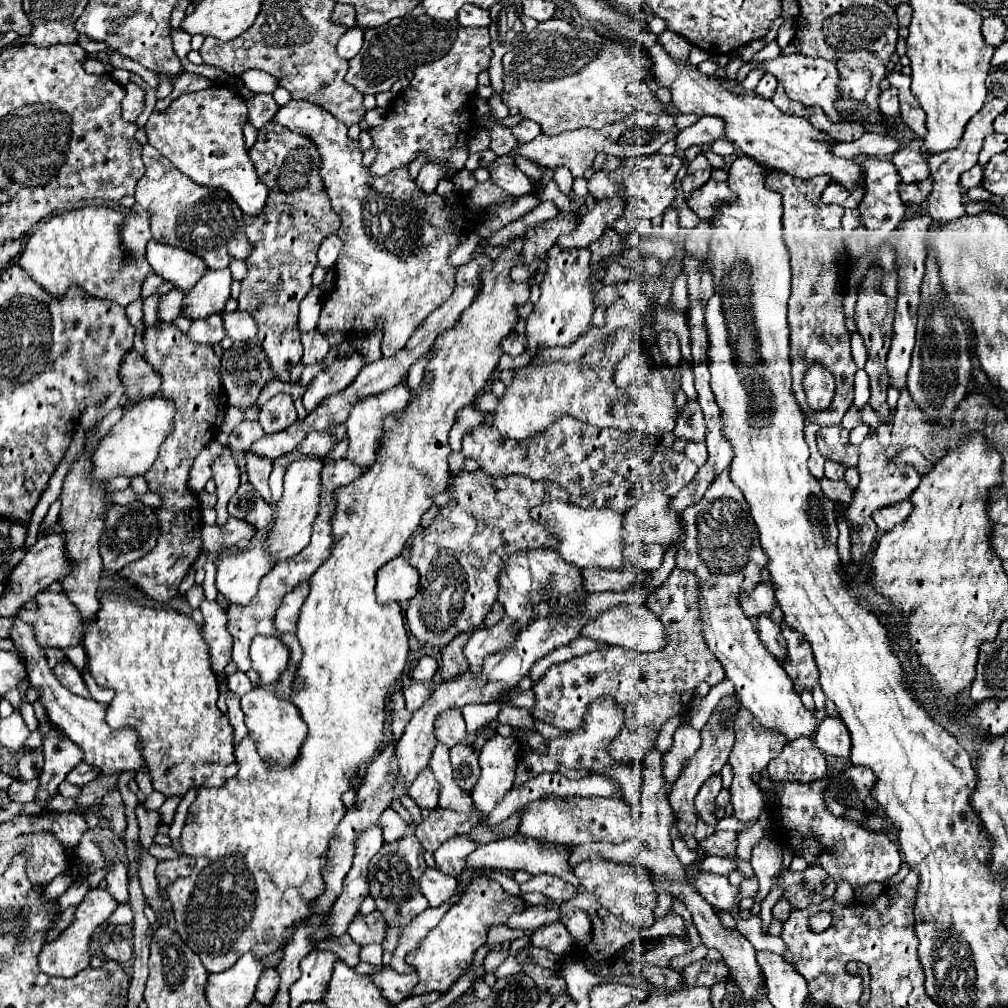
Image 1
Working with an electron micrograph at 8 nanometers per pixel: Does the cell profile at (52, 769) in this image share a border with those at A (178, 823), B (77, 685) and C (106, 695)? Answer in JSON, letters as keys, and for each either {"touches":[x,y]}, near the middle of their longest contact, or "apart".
{"A":"apart","B":"apart","C":"apart"}

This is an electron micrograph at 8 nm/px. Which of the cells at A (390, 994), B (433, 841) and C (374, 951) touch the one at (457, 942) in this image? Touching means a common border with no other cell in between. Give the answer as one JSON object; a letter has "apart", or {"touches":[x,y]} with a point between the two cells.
{"A":{"touches":[416,983]},"B":"apart","C":"apart"}

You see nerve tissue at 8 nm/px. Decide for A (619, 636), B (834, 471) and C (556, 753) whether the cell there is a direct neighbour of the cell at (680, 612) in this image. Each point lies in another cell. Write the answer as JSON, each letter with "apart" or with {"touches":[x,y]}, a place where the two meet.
{"A":{"touches":[648,651]},"B":"apart","C":{"touches":[618,731]}}

